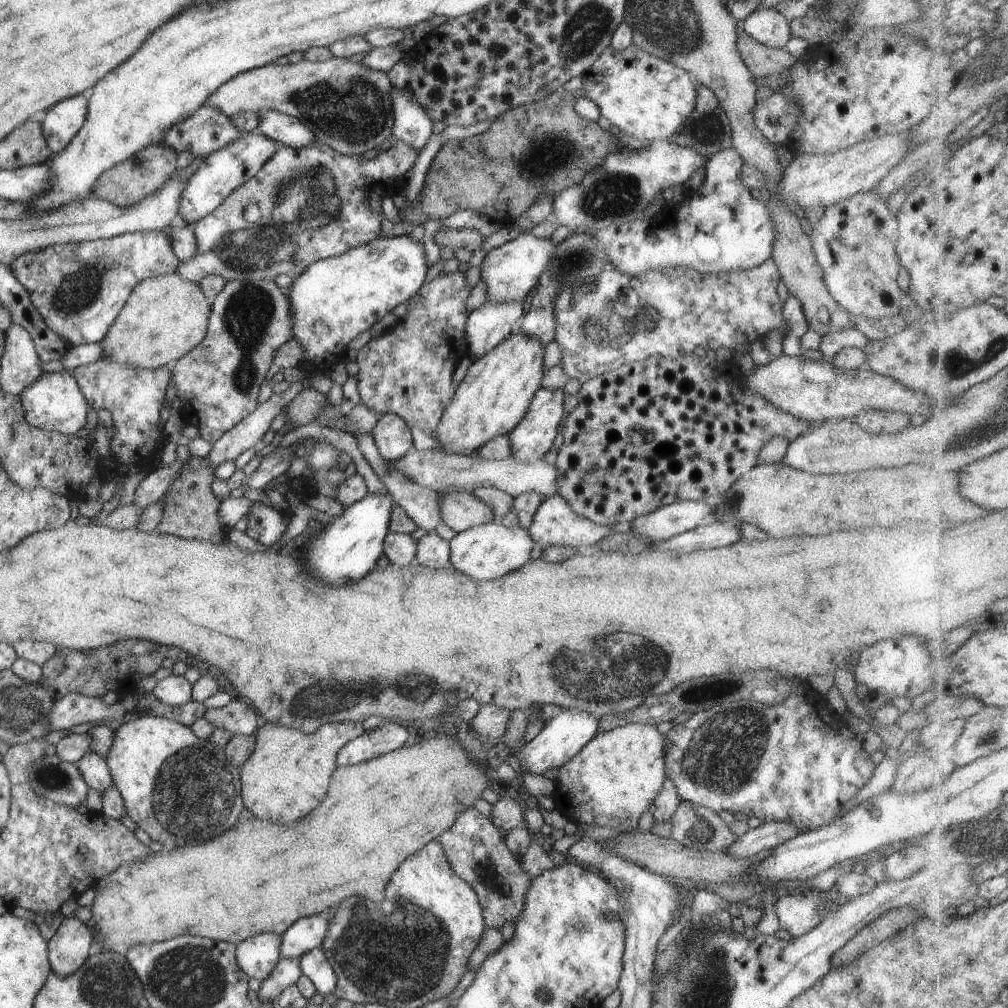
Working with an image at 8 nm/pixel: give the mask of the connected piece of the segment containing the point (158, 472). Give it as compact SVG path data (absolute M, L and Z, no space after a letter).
M177 459L174 464L169 464L169 466L151 468L135 487L132 503L142 509L155 504L169 484L173 482L175 472L179 472L181 466L183 466L183 461Z

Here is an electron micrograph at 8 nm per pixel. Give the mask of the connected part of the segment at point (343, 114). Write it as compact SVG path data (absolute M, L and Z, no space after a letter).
M331 57L323 62L309 62L303 59L295 64L276 65L274 62L259 68L240 72L220 84L202 103L207 108L215 108L225 116L235 112L266 110L297 117L313 134L313 139L324 148L331 148L342 155L359 156L366 150L376 148L391 134L393 111L389 104L391 81L386 72L369 70L359 61L349 58Z

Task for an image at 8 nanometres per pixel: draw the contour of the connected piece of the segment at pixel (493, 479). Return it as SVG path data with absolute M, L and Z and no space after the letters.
M430 449L409 452L397 460L391 460L389 464L393 470L401 472L405 480L411 480L417 486L435 492L459 490L472 494L476 488L491 487L507 493L514 499L517 494L527 490L539 492L545 497L553 495L557 490L557 468L554 464L546 464L543 459L532 463L520 463L519 460L513 460L511 457L492 461L481 459L474 454L445 454L439 449Z

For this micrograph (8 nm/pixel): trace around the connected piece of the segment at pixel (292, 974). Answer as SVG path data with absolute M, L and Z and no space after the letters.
M280 958L273 970L260 981L260 986L255 992L257 1000L269 1002L289 985L293 985L296 978L301 975L298 958Z

